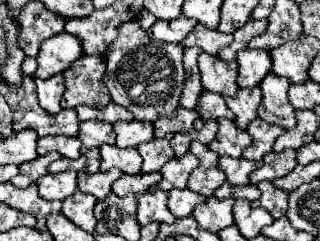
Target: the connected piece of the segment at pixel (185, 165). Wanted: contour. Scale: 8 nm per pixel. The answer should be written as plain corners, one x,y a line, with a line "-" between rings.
191,152
183,154
181,158
173,158
169,160
163,168
161,168
161,174
163,174
163,180
153,188
153,190
173,190
173,188
179,188
179,190
185,190
187,188
187,178
191,174
191,170
195,168
195,160

